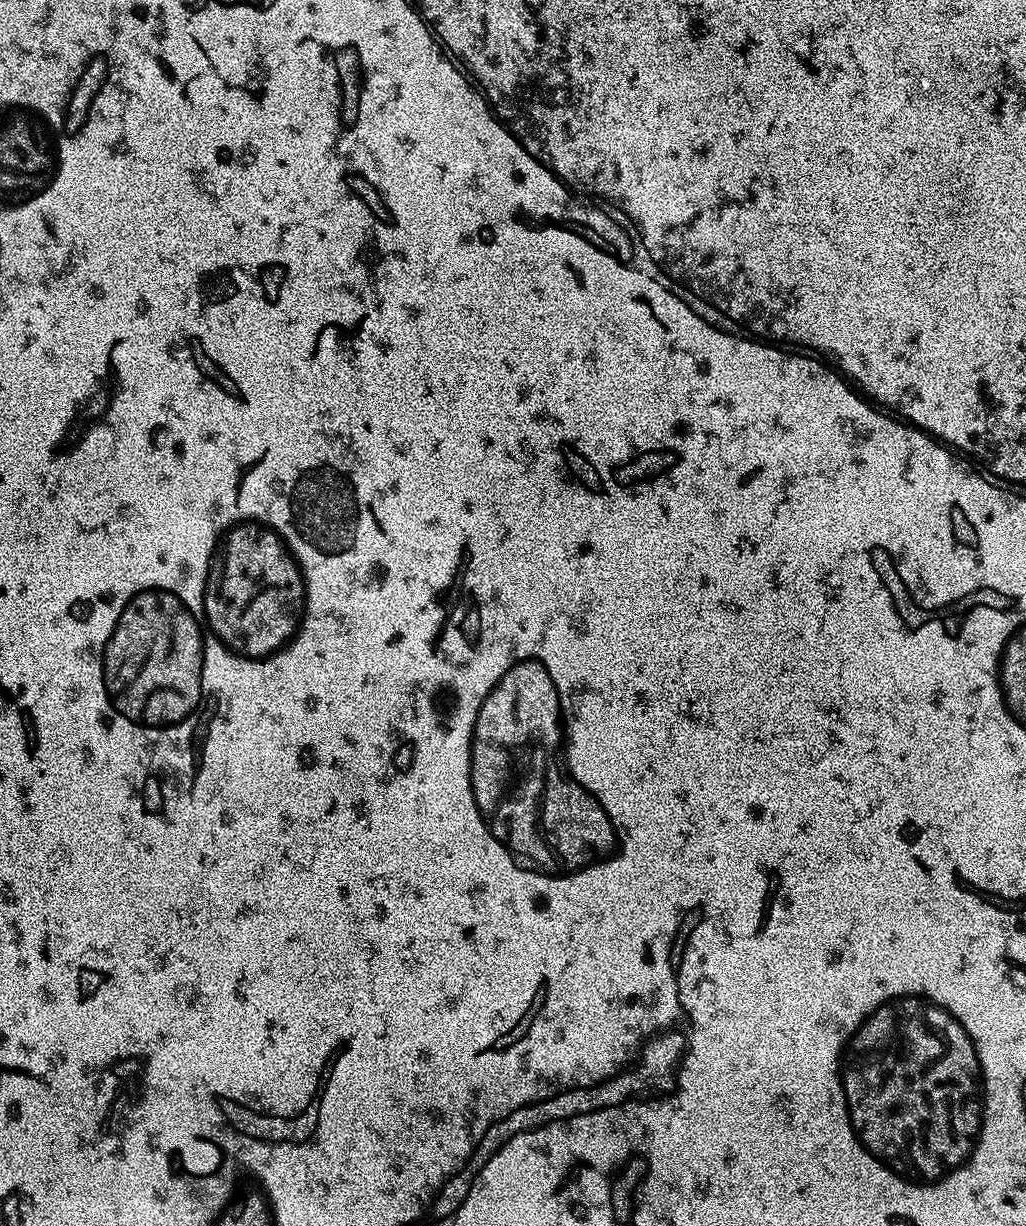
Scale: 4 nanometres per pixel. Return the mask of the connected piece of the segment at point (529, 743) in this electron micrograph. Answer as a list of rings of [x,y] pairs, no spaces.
[[[521,660],[519,664],[506,670],[506,674],[484,699],[472,731],[472,789],[478,810],[488,821],[488,829],[492,831],[494,838],[501,840],[509,852],[525,865],[535,868],[537,872],[551,874],[556,868],[556,687],[542,662]]]

